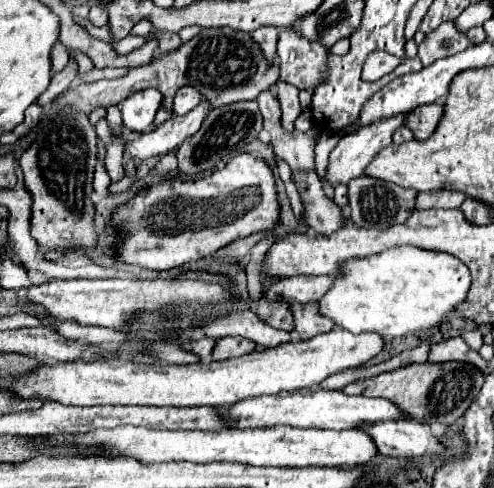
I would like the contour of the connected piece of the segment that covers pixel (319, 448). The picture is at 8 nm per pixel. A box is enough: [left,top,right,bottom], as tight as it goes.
[52,425,378,467]

